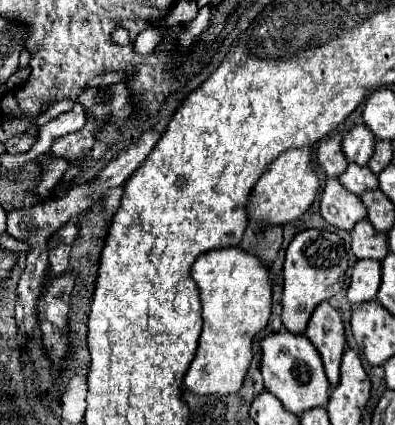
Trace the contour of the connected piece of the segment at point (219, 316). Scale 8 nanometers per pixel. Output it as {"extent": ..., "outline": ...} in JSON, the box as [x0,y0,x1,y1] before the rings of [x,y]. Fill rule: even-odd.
{"extent":[183,248,271,396],"outline":[[[221,248],[201,254],[191,266],[203,308],[203,332],[183,386],[197,396],[237,394],[251,362],[251,342],[271,316],[271,280],[267,268],[241,248]]]}

